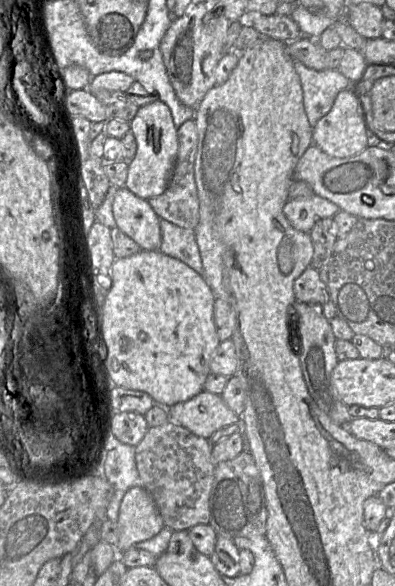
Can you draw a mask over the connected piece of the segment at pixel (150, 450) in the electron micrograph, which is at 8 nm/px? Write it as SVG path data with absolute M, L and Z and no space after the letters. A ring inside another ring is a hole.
M169 421L150 427L135 446L135 462L144 488L150 493L165 527L188 531L199 524L209 524L210 494L215 466L211 461L212 443L188 429Z

